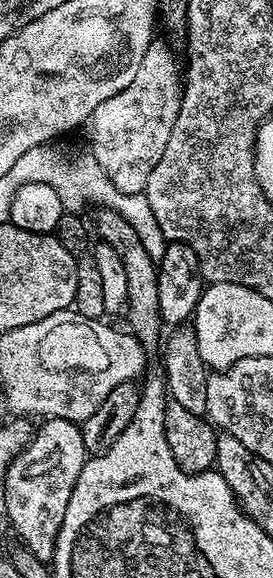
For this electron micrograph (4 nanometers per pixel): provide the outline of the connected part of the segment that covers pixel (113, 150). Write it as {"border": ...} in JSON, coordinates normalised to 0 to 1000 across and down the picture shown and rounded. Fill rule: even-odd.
{"border":[[[560,73],[520,93],[520,109],[491,142],[462,156],[432,156],[418,170],[388,170],[330,209],[337,251],[330,261],[370,289],[377,308],[410,325],[484,339],[524,334],[549,308],[549,294],[579,287],[608,246],[623,246],[623,225],[652,204],[667,164],[667,118],[645,112],[645,97],[586,73]]]}

